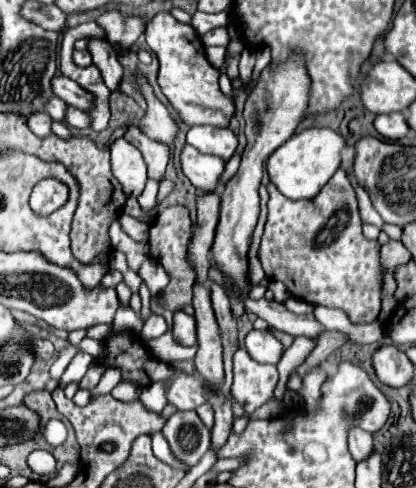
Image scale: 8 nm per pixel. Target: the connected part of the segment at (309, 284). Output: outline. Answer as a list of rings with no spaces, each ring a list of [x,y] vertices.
[[[340,168],[332,180],[310,200],[290,200],[280,194],[272,182],[268,184],[268,192],[268,220],[264,224],[264,234],[258,248],[258,260],[266,272],[266,278],[284,282],[290,296],[312,306],[344,310],[350,322],[374,322],[380,312],[380,244],[364,238],[362,234],[356,194],[350,186],[346,170]]]

